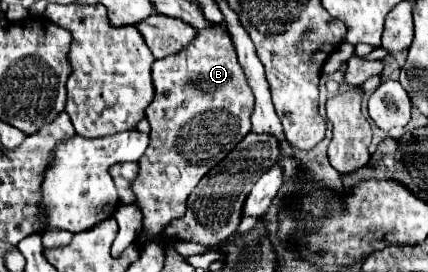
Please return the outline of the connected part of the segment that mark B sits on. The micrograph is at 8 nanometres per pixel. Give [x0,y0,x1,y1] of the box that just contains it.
[133,29,255,235]

